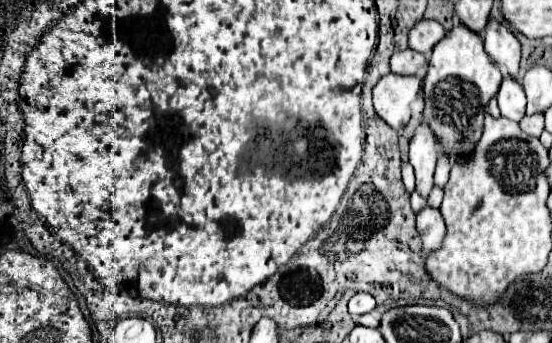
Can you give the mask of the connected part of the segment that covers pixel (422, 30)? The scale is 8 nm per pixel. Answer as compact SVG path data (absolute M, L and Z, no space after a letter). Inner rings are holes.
M422 19L418 21L408 35L408 43L414 51L420 51L424 55L428 55L432 51L432 47L446 35L446 31L442 29L442 25L438 21L432 19Z

